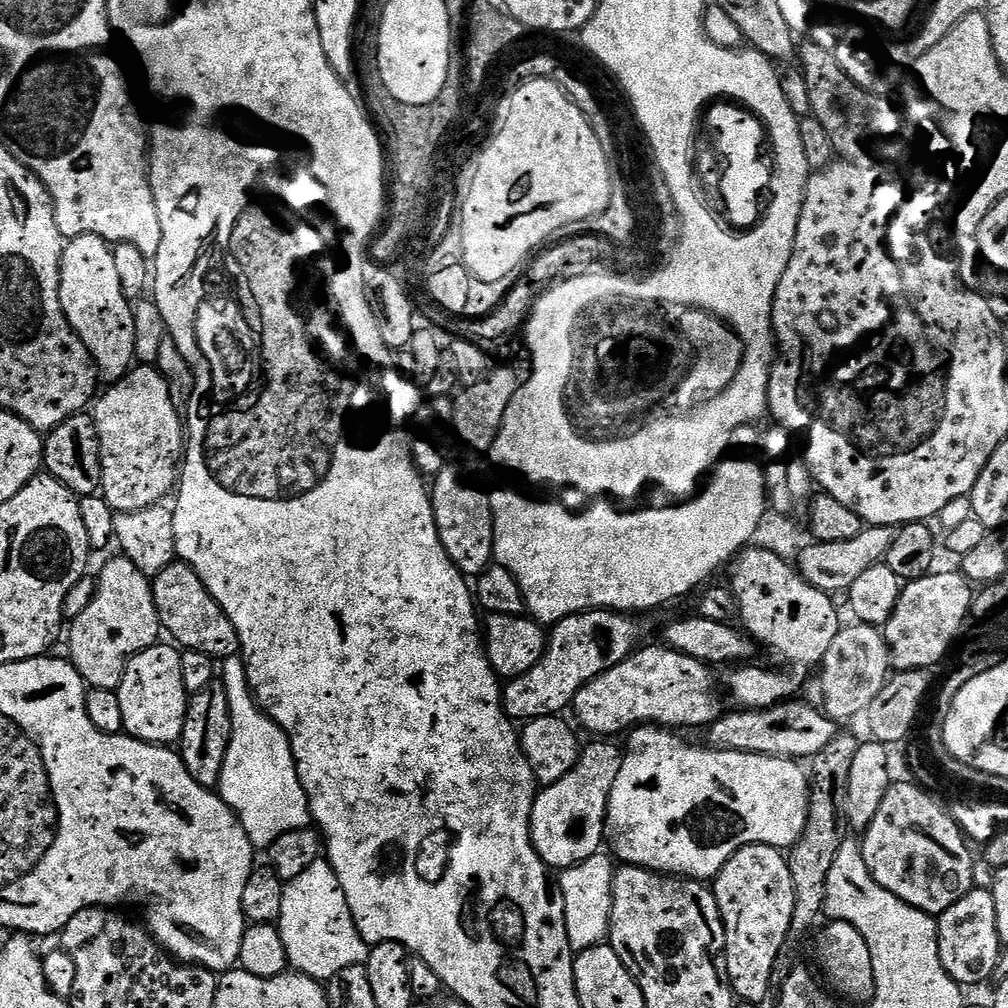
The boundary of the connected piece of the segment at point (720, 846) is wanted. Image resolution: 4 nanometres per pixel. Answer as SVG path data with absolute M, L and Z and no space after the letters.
M637 726L627 733L628 745L624 748L624 761L620 764L620 769L615 769L612 777L612 789L610 790L610 798L608 799L608 822L606 825L606 840L610 845L612 843L611 851L614 853L615 859L619 861L621 865L633 864L639 868L649 868L652 872L663 872L665 876L682 876L689 880L699 880L701 882L711 881L722 870L722 866L726 866L726 862L732 857L738 850L742 850L746 846L751 844L765 844L771 848L779 848L781 850L788 850L792 845L799 842L799 839L803 836L803 831L807 826L807 814L808 814L808 802L809 802L809 785L810 776L806 771L803 763L795 760L783 760L777 756L763 756L762 754L746 754L745 752L720 752L716 748L710 748L707 746L699 746L695 748L692 744L687 744L684 740L679 740L679 735L673 734L671 731L665 730L660 726Z

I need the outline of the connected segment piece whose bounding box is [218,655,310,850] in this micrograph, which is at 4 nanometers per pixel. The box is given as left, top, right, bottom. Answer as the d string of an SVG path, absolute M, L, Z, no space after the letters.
M231 656L218 668L226 694L230 698L232 733L226 750L226 762L218 785L218 795L235 814L236 821L248 836L253 849L266 850L282 834L300 832L309 827L308 799L306 790L298 778L292 744L288 736L256 702L246 678L243 659Z

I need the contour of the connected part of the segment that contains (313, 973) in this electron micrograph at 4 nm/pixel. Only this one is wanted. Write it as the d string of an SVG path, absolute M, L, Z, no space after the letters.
M313 859L307 866L306 870L302 870L298 877L287 881L284 885L282 896L282 914L276 925L282 934L282 942L286 948L287 960L289 965L298 972L303 973L306 976L311 977L313 980L319 980L321 982L327 982L338 974L338 971L344 970L348 966L363 964L365 965L368 960L368 953L370 946L365 943L360 934L358 934L357 927L354 925L353 915L350 914L349 904L346 902L344 891L342 890L342 884L338 882L337 875L334 874L332 868L329 866L325 859L320 860Z

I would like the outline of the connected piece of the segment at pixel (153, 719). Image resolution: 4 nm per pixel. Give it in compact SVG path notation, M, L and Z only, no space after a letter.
M157 642L154 647L142 650L128 663L118 689L118 702L122 702L122 722L127 735L148 744L172 746L182 734L190 694L182 682L181 649L164 643Z

